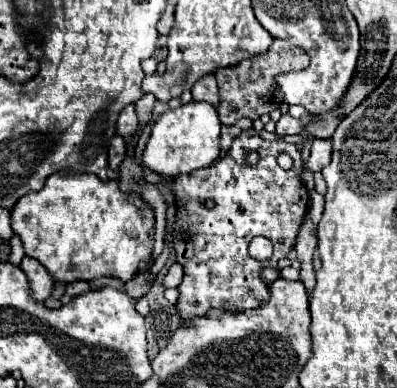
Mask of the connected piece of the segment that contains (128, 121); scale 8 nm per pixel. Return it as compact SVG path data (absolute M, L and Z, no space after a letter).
M126 106L120 116L118 116L118 122L116 122L116 134L122 136L126 142L130 140L130 136L136 132L136 126L138 126L138 116L134 112L134 106Z

